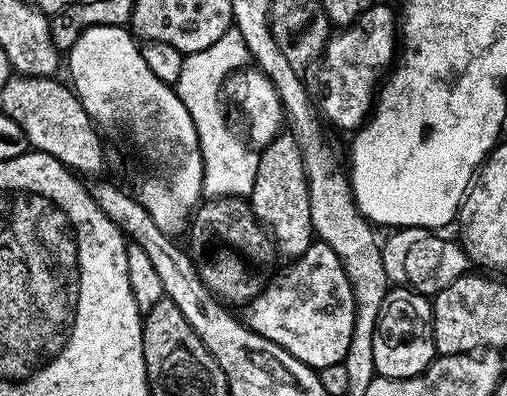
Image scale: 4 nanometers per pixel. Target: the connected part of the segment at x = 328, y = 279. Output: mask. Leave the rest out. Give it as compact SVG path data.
M314 243L303 256L296 258L290 265L293 266L286 273L279 274L270 285L268 282L261 292L244 306L245 324L263 335L263 339L279 343L279 347L283 347L291 355L295 355L295 359L307 363L313 369L323 371L332 365L342 364L347 355L347 347L351 347L351 331L355 331L355 299L339 255L335 255L331 247Z

